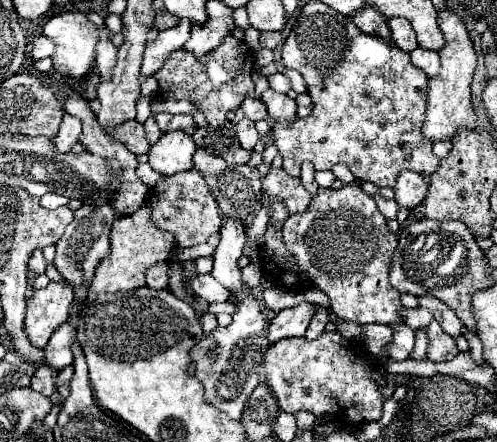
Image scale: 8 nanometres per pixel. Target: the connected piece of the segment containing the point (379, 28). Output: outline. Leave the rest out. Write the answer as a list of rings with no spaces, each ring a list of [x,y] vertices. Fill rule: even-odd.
[[[365,7],[363,11],[357,11],[357,15],[351,15],[351,21],[367,35],[381,37],[385,41],[391,41],[391,29],[387,27],[387,21],[379,11],[373,7]]]

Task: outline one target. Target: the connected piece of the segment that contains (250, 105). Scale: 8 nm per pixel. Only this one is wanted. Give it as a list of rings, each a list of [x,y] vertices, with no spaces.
[[[245,99],[243,105],[241,105],[243,113],[247,119],[251,121],[259,121],[259,119],[269,119],[269,113],[267,113],[267,107],[261,99]]]

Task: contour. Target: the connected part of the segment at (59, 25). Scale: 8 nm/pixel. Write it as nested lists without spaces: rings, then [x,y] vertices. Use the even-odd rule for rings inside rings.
[[[67,11],[61,15],[55,15],[47,21],[43,33],[55,43],[55,55],[53,59],[53,67],[57,73],[65,75],[65,77],[73,77],[73,79],[83,79],[85,75],[91,73],[93,65],[95,65],[95,57],[97,57],[97,43],[99,43],[99,27],[95,23],[91,23],[87,19],[85,13],[79,11]]]

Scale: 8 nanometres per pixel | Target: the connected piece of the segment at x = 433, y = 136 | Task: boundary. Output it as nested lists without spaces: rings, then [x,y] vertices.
[[[451,11],[439,13],[439,27],[445,35],[445,47],[439,51],[441,69],[429,79],[427,85],[427,119],[423,123],[423,135],[429,141],[451,141],[461,129],[473,131],[475,111],[471,107],[471,77],[477,65],[475,49],[463,21]]]

